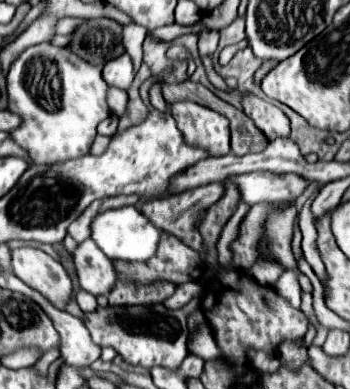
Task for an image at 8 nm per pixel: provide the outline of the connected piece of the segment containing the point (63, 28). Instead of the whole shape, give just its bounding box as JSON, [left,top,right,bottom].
[56,18,82,36]

